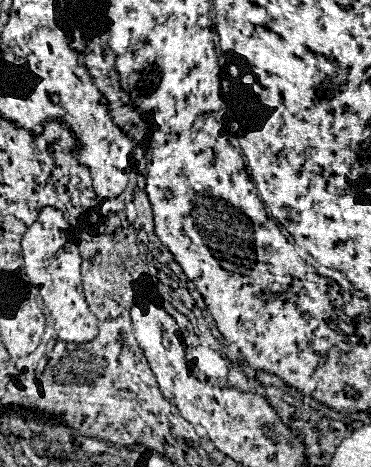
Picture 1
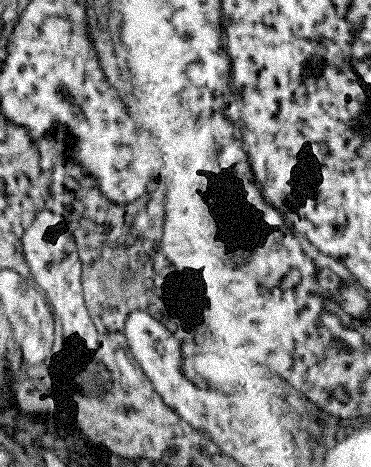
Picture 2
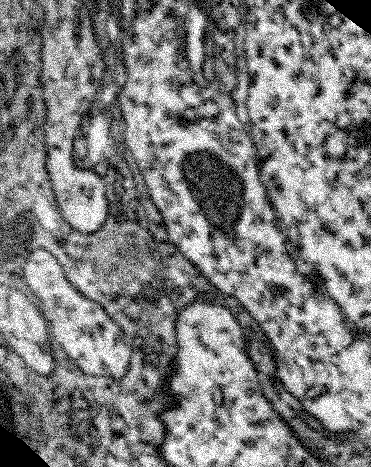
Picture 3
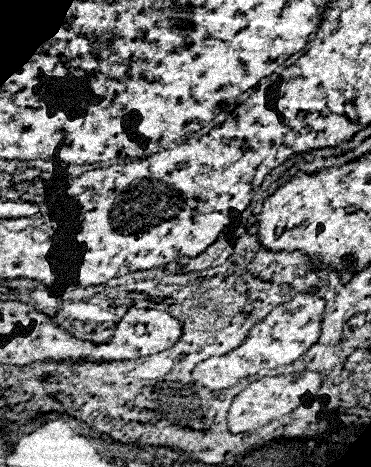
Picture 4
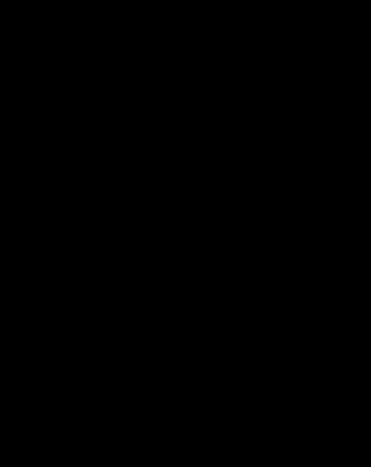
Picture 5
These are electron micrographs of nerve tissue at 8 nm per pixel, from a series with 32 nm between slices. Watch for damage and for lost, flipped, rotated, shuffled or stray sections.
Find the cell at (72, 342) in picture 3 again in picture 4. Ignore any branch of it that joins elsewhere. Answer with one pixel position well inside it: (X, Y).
(286, 331)

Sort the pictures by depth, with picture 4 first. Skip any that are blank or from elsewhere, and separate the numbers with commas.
4, 3, 2, 1

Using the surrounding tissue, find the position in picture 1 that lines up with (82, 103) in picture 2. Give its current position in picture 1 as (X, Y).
(73, 106)

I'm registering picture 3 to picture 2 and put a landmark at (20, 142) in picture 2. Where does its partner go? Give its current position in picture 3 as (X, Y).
(157, 426)

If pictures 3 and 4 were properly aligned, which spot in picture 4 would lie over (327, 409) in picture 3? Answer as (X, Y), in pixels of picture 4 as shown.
(370, 104)

